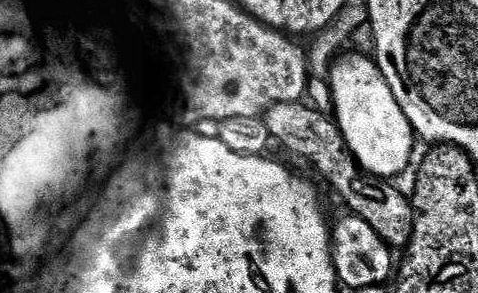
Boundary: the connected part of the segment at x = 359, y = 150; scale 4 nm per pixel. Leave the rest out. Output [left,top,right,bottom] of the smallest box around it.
[330,54,418,180]

